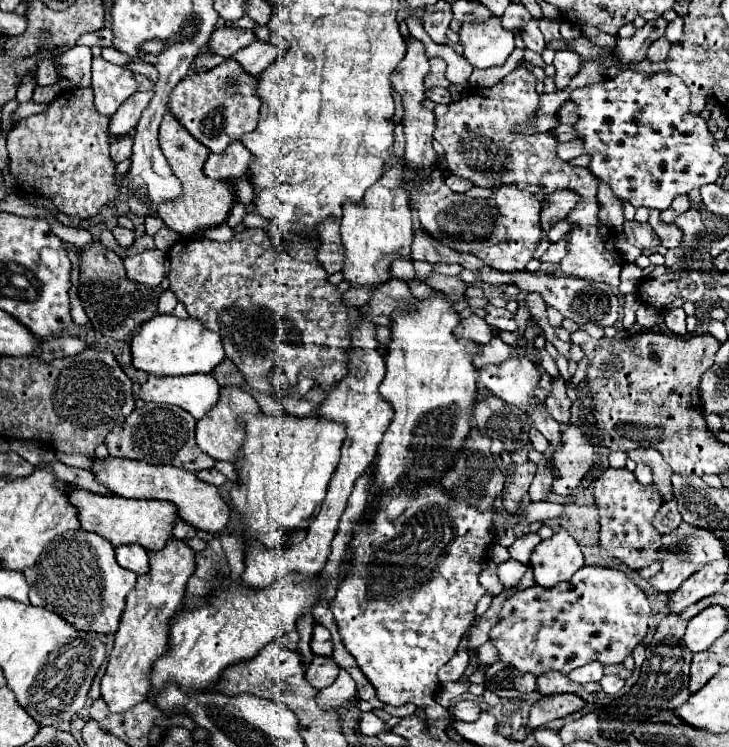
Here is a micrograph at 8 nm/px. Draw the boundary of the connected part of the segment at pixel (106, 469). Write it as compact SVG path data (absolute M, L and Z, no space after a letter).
M120 457L96 459L92 463L92 475L98 483L102 483L108 491L118 497L132 499L164 499L176 505L176 513L182 521L190 523L196 529L218 533L226 527L230 519L230 507L220 497L214 485L208 485L196 477L196 473L178 469L174 465L148 465L146 461L128 461Z

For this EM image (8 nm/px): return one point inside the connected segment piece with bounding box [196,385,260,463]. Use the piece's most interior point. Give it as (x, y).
(220, 434)

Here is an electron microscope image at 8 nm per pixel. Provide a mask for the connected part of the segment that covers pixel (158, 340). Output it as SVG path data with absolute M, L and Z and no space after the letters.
M154 315L130 341L132 365L138 371L158 377L174 375L192 375L192 373L210 373L222 359L224 349L220 337L208 331L196 319L178 319L174 315Z

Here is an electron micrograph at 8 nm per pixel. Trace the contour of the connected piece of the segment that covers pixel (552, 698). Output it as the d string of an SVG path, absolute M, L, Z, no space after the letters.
M564 693L564 695L548 695L538 699L532 709L530 709L530 719L528 719L528 729L534 731L542 727L548 721L562 719L566 715L572 715L584 707L584 701L578 695Z

